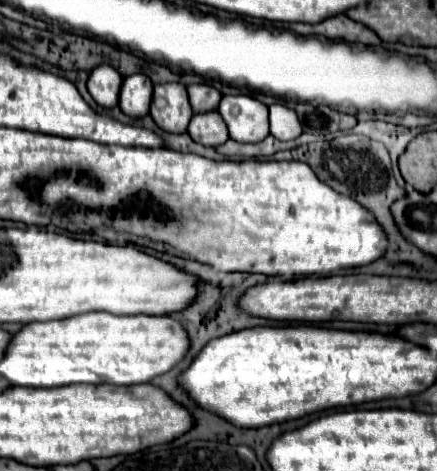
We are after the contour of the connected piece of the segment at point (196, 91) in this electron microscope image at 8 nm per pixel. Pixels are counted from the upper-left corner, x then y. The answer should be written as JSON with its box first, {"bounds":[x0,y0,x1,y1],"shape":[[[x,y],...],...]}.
{"bounds":[187,84,221,114],"shape":[[[191,84],[187,86],[187,92],[189,92],[189,100],[195,114],[205,114],[219,108],[221,92],[217,88],[207,86],[207,84]]]}

